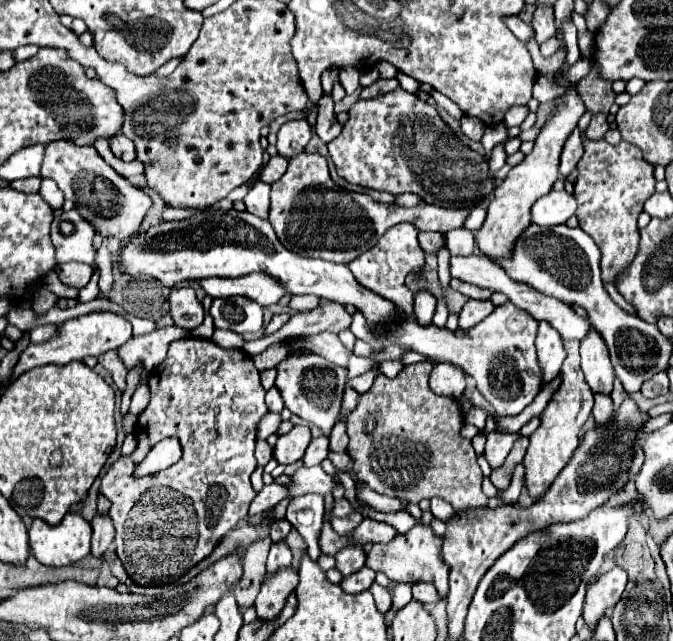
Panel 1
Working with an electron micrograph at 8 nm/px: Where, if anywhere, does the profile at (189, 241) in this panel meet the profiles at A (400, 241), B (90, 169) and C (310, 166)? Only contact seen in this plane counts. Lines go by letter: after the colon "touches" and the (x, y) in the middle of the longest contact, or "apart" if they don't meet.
A: touches (376, 293)
B: touches (130, 239)
C: touches (300, 254)

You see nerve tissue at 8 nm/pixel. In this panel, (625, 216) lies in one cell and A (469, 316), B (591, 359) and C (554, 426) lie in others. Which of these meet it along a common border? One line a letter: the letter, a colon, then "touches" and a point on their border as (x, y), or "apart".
A: apart
B: apart
C: apart

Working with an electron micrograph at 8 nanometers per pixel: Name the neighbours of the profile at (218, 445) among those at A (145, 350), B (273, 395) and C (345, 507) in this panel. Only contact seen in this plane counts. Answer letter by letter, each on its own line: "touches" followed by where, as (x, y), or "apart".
A: touches (167, 352)
B: touches (265, 402)
C: apart

